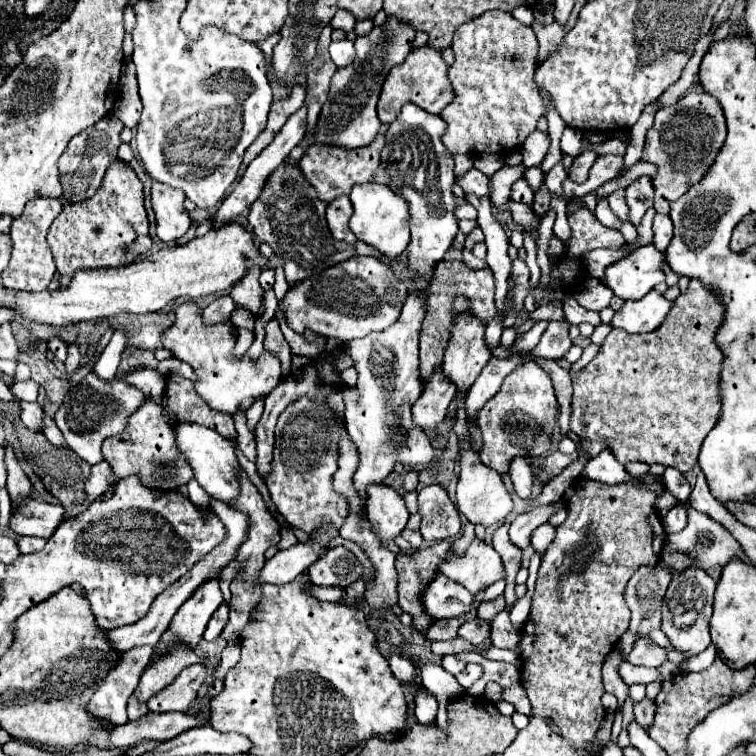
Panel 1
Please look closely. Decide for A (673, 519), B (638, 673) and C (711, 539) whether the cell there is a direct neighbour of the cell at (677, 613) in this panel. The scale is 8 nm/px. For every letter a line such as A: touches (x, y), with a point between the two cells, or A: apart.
A: apart
B: apart
C: touches (700, 568)

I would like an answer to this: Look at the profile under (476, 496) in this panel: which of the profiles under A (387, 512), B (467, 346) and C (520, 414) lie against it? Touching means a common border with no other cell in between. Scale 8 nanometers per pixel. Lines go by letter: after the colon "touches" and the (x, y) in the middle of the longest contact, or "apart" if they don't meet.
A: apart
B: touches (457, 411)
C: touches (489, 466)

